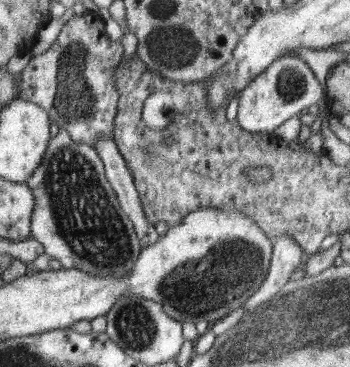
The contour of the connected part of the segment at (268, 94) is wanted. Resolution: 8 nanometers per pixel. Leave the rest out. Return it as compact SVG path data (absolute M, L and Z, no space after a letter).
M284 55L254 77L254 80L250 81L238 95L240 105L236 121L243 131L249 133L273 133L294 115L300 115L302 109L316 105L322 95L324 95L322 84L316 81L308 64L298 56Z

